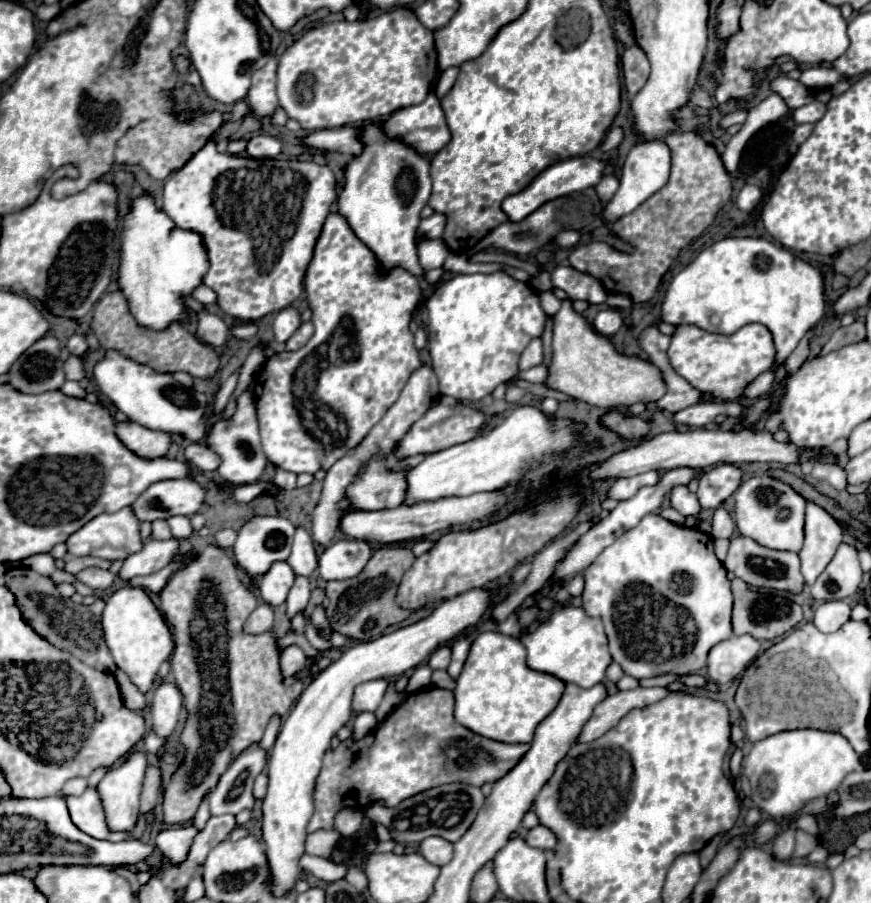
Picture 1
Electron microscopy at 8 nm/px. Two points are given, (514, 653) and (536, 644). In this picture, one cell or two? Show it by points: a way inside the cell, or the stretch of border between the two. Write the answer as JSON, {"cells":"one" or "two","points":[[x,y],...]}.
{"cells":"two","points":[[522,638],[522,642],[525,645],[528,667],[534,671],[548,673],[549,676],[557,677],[566,684]]}

